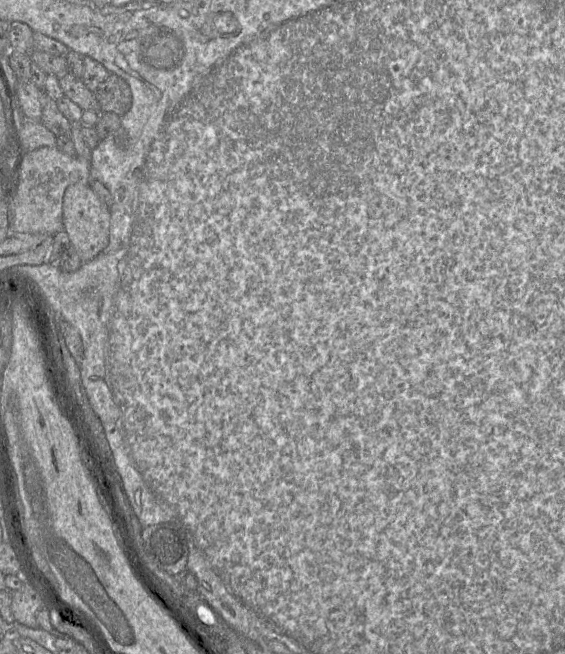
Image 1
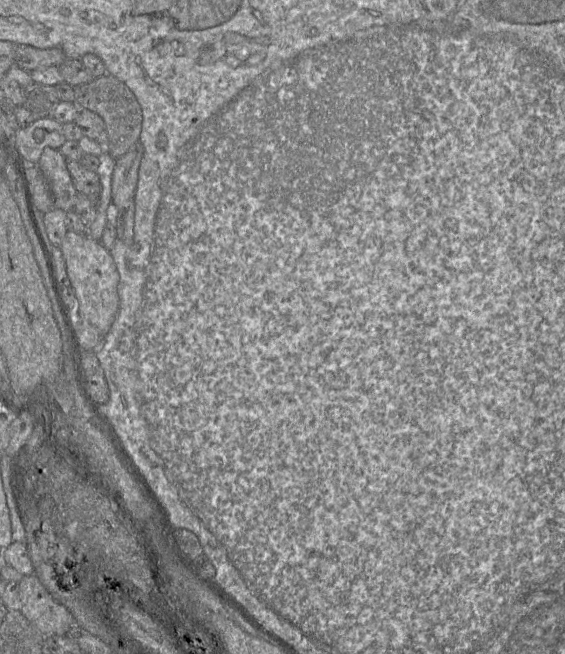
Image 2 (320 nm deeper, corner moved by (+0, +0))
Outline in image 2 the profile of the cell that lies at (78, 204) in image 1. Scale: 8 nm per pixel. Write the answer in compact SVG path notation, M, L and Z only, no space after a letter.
M67 231L60 245L66 271L78 301L79 317L105 336L119 309L119 273L108 249L87 234Z

